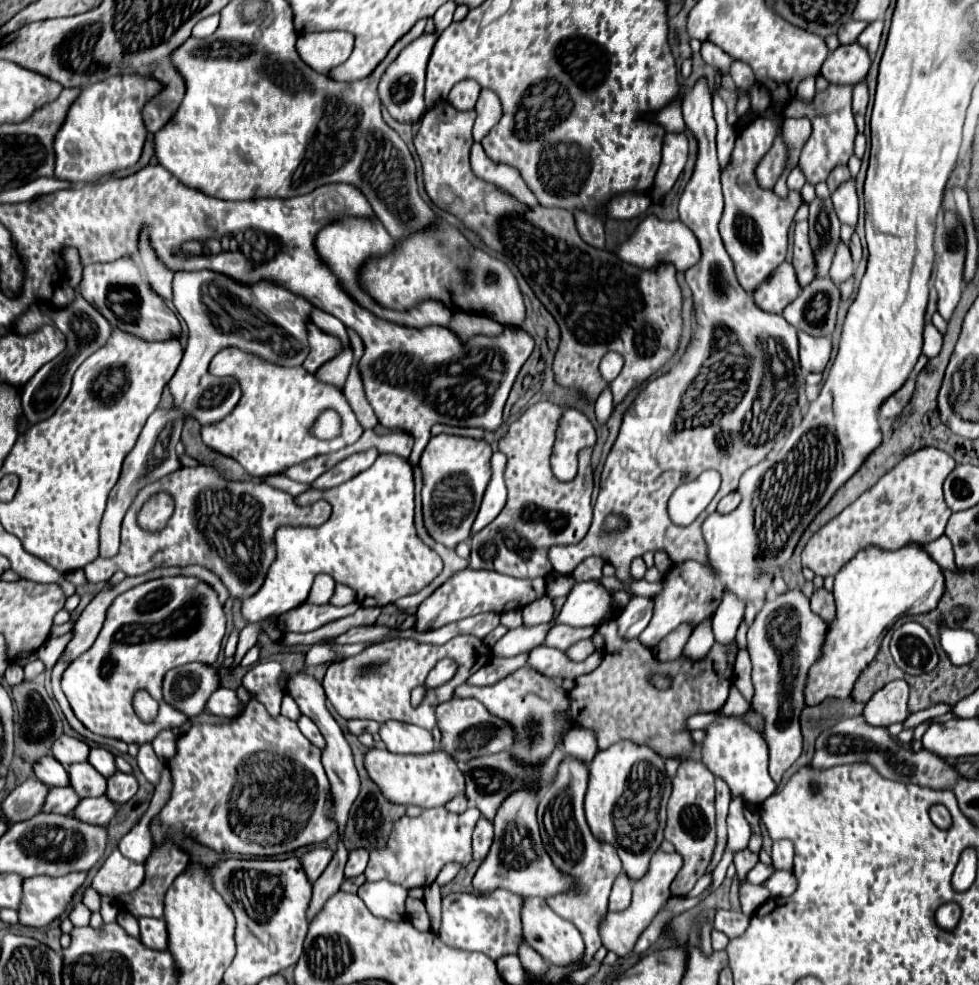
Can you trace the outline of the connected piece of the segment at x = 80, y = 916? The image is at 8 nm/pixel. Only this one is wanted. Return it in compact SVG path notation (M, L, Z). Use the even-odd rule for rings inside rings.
M75 903L69 919L73 921L75 927L87 927L89 925L89 919L91 919L91 911L83 903Z

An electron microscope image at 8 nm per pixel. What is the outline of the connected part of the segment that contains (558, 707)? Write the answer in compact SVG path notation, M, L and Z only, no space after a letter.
M521 667L513 675L501 679L491 687L461 685L457 687L457 697L475 697L493 715L507 719L515 727L515 743L511 751L519 759L529 759L529 763L533 763L533 759L545 759L545 755L553 751L553 735L557 735L557 727L551 717L555 713L561 715L561 711L565 709L565 689L539 675L531 667Z

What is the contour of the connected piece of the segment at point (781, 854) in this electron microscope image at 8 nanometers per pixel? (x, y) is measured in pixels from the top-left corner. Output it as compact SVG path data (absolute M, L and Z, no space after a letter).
M789 839L773 841L771 859L773 859L775 869L791 869L793 867L793 855L795 855L793 841L789 841Z

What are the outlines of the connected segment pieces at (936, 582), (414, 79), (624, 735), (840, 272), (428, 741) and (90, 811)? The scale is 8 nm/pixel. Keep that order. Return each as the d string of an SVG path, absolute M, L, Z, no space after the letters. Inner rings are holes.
M907 543L897 551L869 545L835 575L837 617L827 631L823 657L811 667L805 689L807 705L817 705L827 697L851 697L861 673L875 661L885 633L903 615L929 613L945 593L943 569L927 555L921 543Z
M433 31L433 33L423 33L421 37L411 41L407 47L401 49L397 59L385 69L385 75L381 77L381 103L389 109L389 115L401 123L415 123L427 111L423 101L425 69L437 39L439 39L439 31Z
M615 621L605 623L597 631L605 635L603 661L595 671L579 675L573 689L567 693L569 707L565 711L565 727L561 729L561 735L573 727L585 727L595 733L599 749L619 741L633 741L637 745L651 747L663 759L689 759L689 755L693 755L695 741L687 729L687 719L695 713L719 709L725 703L733 679L731 663L735 659L737 647L733 645L727 649L715 643L703 661L693 663L679 657L675 661L661 663L653 651L641 647L637 639L621 639L617 635ZM655 673L669 675L671 687L657 689L651 683L651 675Z
M839 243L839 247L837 247L837 255L835 255L835 259L833 259L829 277L833 279L835 285L841 285L841 283L847 281L849 277L853 277L853 261L851 261L851 253L849 253L849 247L843 245L843 243Z
M385 721L379 735L391 753L429 753L435 749L431 733L417 725Z
M107 795L95 797L95 799L81 799L77 805L77 815L79 819L85 819L85 823L97 823L97 825L107 825L117 813L117 805Z

